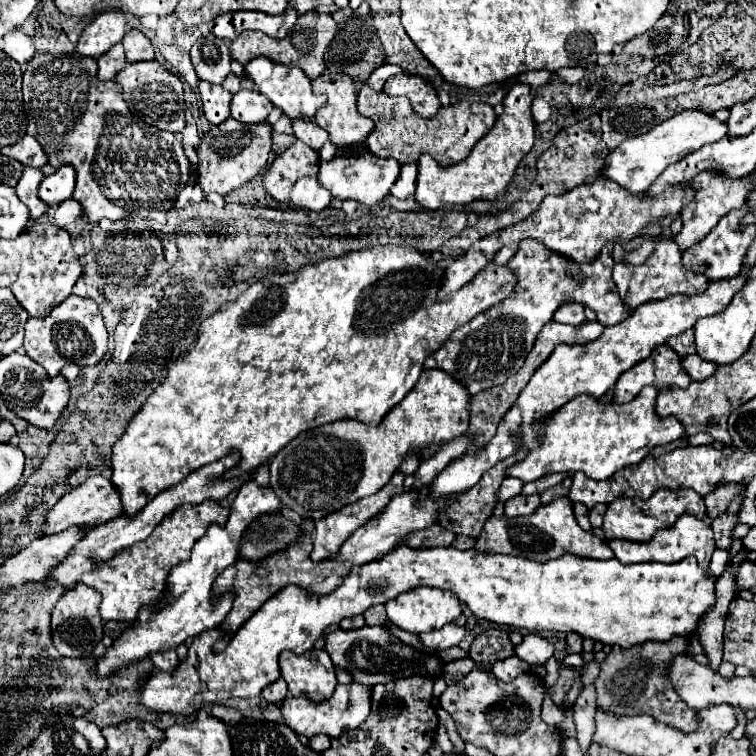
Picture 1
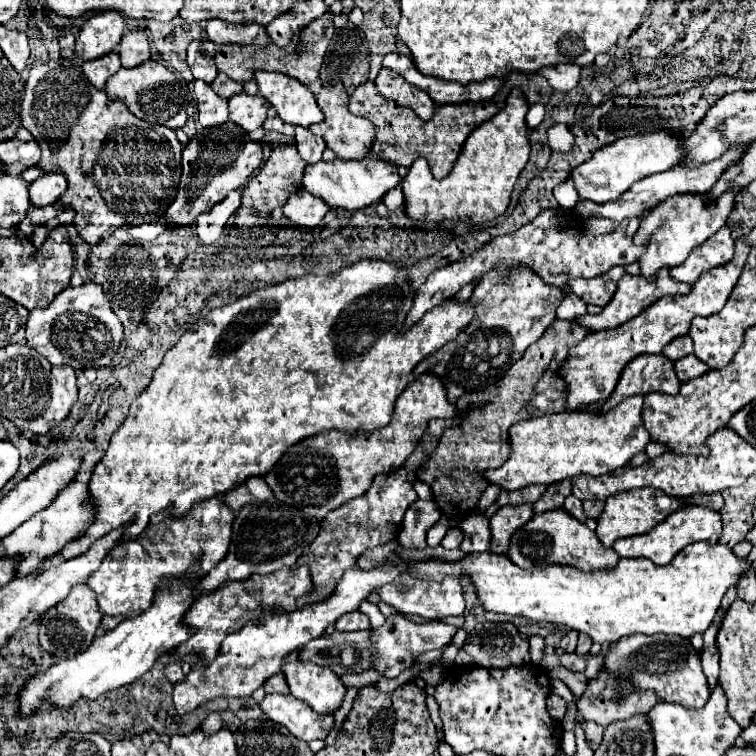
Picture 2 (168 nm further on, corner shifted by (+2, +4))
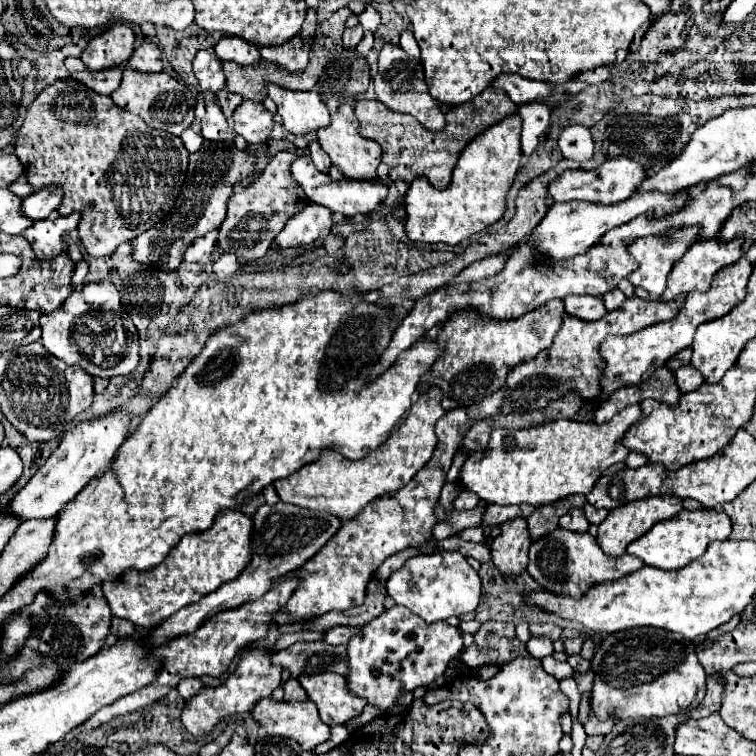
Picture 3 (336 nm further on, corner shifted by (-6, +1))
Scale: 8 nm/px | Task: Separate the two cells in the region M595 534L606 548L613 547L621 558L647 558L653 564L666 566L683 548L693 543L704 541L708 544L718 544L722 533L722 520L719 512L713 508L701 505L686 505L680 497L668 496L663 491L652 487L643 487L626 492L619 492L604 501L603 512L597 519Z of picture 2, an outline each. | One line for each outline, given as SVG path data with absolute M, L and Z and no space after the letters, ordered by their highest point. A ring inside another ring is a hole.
M643 487L626 492L619 492L604 501L603 512L597 519L595 534L601 544L611 548L619 538L638 536L651 531L662 520L666 520L675 510L684 508L686 503L680 497L668 496L663 491L652 487Z
M686 505L684 508L675 510L666 520L659 522L657 526L644 534L628 538L619 538L613 544L613 548L621 558L647 558L653 564L666 566L683 548L693 543L704 541L708 544L718 544L722 533L722 520L719 512L713 508L701 505Z

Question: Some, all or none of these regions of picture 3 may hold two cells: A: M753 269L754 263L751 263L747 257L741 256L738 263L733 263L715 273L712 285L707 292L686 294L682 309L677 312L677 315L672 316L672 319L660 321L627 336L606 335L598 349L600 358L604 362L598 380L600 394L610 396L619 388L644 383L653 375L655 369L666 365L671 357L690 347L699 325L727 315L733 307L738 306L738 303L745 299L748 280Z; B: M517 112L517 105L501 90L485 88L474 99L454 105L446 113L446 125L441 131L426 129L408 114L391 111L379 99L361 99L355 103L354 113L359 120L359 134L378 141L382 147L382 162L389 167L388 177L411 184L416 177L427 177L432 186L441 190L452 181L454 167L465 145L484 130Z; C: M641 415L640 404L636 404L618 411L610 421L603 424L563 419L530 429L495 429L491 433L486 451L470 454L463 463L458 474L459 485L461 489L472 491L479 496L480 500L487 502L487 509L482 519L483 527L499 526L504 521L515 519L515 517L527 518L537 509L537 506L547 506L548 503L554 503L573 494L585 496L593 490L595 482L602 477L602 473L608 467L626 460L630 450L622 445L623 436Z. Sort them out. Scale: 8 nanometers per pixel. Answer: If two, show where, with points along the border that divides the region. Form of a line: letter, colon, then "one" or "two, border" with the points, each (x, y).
A: one
B: one
C: two, border (488, 504), (529, 504), (536, 506)

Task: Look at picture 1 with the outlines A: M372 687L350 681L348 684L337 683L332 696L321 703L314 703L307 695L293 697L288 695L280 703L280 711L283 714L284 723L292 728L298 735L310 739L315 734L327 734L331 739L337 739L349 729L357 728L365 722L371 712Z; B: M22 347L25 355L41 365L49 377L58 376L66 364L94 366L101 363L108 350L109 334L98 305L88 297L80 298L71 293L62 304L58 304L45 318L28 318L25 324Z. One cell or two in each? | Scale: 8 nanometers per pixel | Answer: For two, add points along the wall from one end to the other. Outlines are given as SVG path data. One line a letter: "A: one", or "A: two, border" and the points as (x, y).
A: one
B: one

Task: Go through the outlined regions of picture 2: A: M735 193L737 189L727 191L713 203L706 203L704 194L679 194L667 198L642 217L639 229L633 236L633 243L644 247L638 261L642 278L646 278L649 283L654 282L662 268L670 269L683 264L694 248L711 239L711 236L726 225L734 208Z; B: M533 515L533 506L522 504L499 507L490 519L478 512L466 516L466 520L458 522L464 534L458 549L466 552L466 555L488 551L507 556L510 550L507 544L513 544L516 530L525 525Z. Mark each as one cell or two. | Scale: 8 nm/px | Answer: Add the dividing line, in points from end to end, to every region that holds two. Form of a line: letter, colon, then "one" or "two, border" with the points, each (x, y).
A: one
B: two, border (489, 519), (490, 544), (488, 550)

